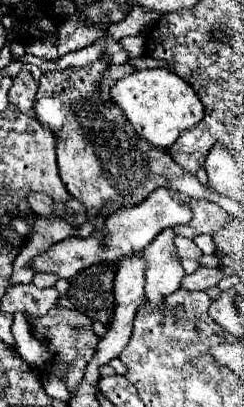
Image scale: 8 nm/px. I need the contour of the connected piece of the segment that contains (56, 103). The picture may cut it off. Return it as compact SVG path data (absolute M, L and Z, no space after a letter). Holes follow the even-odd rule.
M105 59L83 69L65 69L43 75L33 105L37 121L55 133L61 181L65 189L85 205L95 231L105 229L103 217L99 217L105 203L113 201L115 207L137 205L161 185L171 183L185 195L205 201L209 189L203 187L195 175L185 173L167 151L157 149L137 135L129 119L115 103L105 105L99 99L95 89L107 67L109 63ZM81 73L85 73L85 79Z

